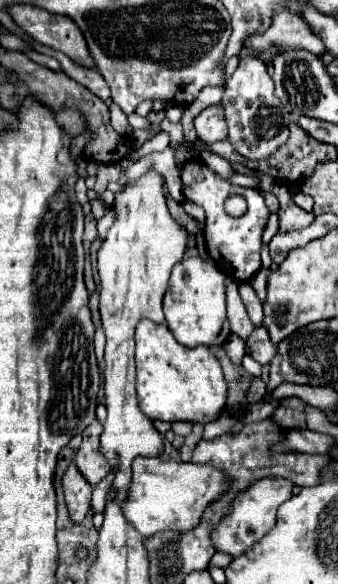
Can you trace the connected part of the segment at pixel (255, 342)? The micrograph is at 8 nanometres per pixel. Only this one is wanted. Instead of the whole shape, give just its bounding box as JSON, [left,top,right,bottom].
[247,327,277,365]

